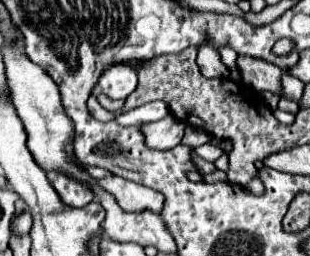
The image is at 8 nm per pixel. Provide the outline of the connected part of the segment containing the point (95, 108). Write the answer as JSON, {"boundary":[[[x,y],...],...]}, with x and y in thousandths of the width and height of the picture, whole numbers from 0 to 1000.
{"boundary":[[[294,375],[294,383],[281,391],[281,422],[287,422],[287,445],[294,445],[306,469],[326,469],[326,477],[365,469],[365,461],[384,445],[384,438],[352,438],[352,430],[339,430],[339,422],[313,398],[306,375]]]}

